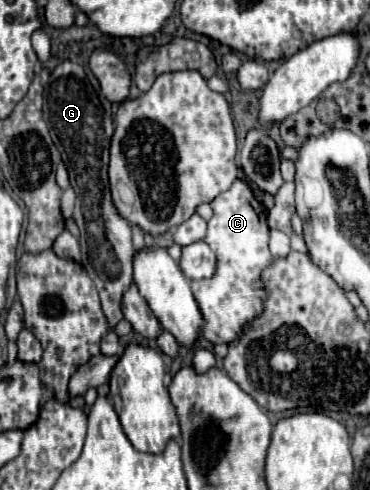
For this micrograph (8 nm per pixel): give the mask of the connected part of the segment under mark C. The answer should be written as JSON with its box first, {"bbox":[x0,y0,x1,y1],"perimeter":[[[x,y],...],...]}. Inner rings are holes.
{"bbox":[191,179,273,343],"perimeter":[[[235,179],[227,191],[219,193],[211,201],[211,209],[213,217],[209,219],[205,243],[217,253],[217,271],[211,279],[191,281],[191,291],[205,317],[201,337],[211,343],[231,343],[241,333],[243,325],[263,309],[265,289],[259,283],[259,275],[273,259],[267,247],[267,209],[241,179]]]}

